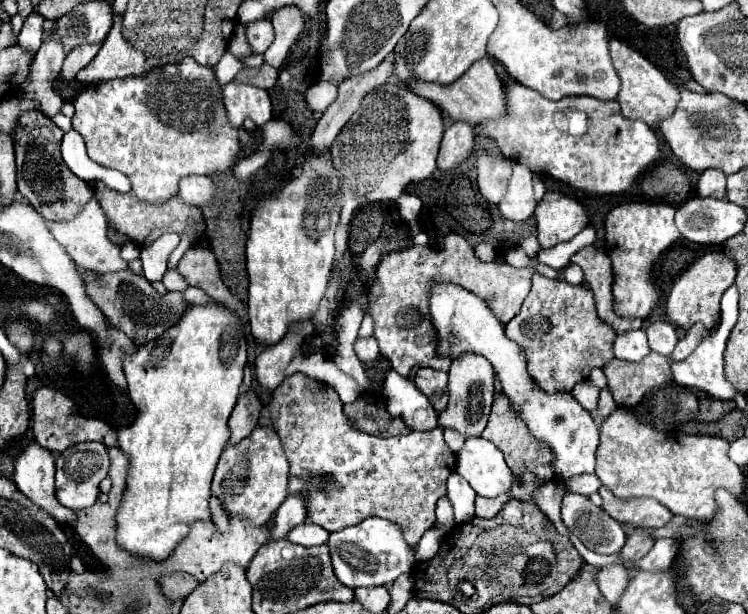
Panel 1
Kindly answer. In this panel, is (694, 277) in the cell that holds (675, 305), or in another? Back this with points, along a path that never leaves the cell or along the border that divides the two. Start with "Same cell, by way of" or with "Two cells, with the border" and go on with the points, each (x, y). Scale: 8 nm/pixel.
Same cell, by way of (687, 293)

